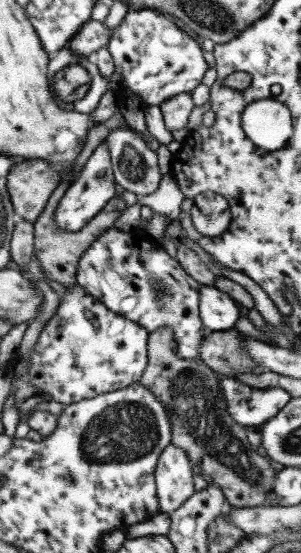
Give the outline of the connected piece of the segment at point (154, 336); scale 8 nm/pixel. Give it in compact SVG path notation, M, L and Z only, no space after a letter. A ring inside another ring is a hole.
M168 325L160 327L152 333L147 333L147 365L138 381L152 396L164 406L168 413L170 425L170 444L179 447L191 465L209 483L217 486L222 496L232 508L265 506L265 494L272 486L277 467L271 463L259 450L246 441L245 427L236 424L226 410L226 403L221 389L220 375L210 370L204 362L197 364L192 360L178 359L170 348L173 340L172 329Z

